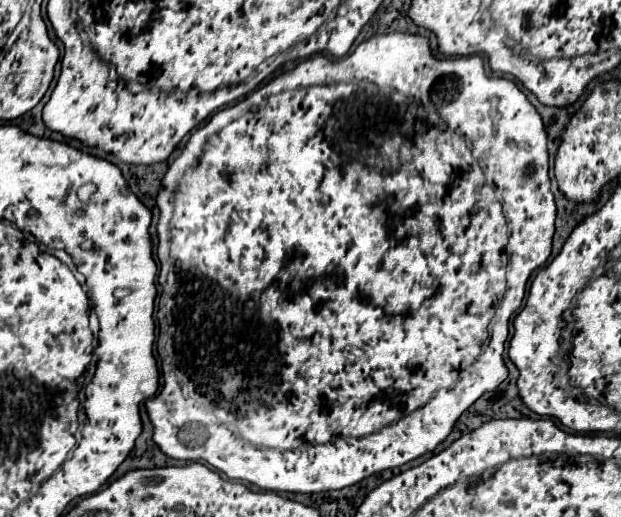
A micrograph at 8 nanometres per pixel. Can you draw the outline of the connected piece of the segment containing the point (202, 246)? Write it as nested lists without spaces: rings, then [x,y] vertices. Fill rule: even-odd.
[[[389,33],[389,35],[375,35],[367,41],[363,41],[353,53],[347,57],[339,59],[327,59],[323,55],[309,57],[301,63],[297,63],[293,69],[279,73],[273,77],[267,85],[263,85],[259,91],[253,91],[247,95],[243,101],[239,101],[233,107],[217,111],[203,127],[199,127],[191,139],[187,141],[183,153],[173,161],[173,165],[167,169],[163,181],[161,181],[161,191],[157,193],[157,207],[159,207],[159,223],[157,223],[157,257],[161,261],[159,265],[159,285],[161,285],[161,295],[159,295],[159,337],[157,337],[157,355],[161,359],[161,375],[163,375],[163,387],[157,395],[153,395],[145,407],[149,421],[153,425],[153,441],[155,445],[171,459],[181,459],[181,461],[205,461],[213,465],[217,471],[225,473],[227,479],[233,481],[247,481],[257,485],[259,489],[265,491],[287,491],[287,493],[321,493],[321,491],[333,491],[333,489],[343,489],[349,485],[359,483],[361,479],[379,473],[383,469],[393,469],[399,465],[409,463],[411,459],[421,457],[423,453],[433,451],[439,443],[447,439],[451,433],[455,421],[461,417],[463,411],[467,411],[481,395],[493,391],[503,383],[509,375],[505,363],[503,363],[503,345],[507,341],[507,323],[509,317],[521,307],[523,297],[525,297],[525,285],[533,271],[541,269],[549,255],[551,255],[551,241],[555,233],[555,220],[557,208],[553,195],[549,191],[549,157],[547,157],[547,133],[541,121],[541,115],[535,111],[535,107],[527,101],[523,91],[509,79],[487,75],[485,71],[483,56],[467,55],[467,57],[445,57],[437,59],[431,53],[431,45],[427,37],[421,35],[409,35],[409,33]],[[313,85],[327,85],[327,89],[307,89]],[[411,99],[423,103],[423,107],[435,109],[435,113],[427,111],[417,111]],[[461,127],[471,127],[467,135],[461,131]],[[399,135],[399,161],[375,161],[373,155],[383,147],[385,139],[393,139]]]

